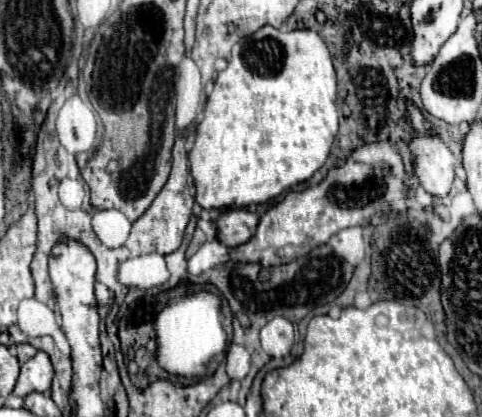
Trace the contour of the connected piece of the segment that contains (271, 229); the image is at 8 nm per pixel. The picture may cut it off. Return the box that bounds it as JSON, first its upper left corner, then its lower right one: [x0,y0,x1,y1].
[229,141,411,267]

